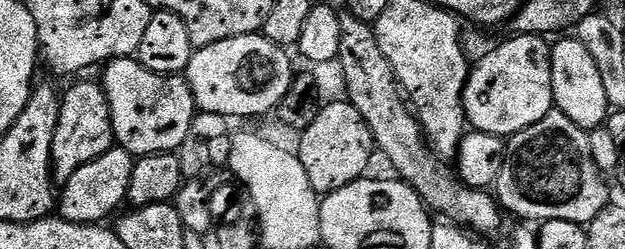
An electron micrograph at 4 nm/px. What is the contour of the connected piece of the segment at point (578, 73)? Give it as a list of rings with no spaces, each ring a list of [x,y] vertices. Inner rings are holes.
[[[568,36],[560,39],[565,41],[552,45],[552,99],[555,108],[568,116],[579,129],[591,131],[601,128],[609,118],[606,88],[593,55],[575,36]]]

